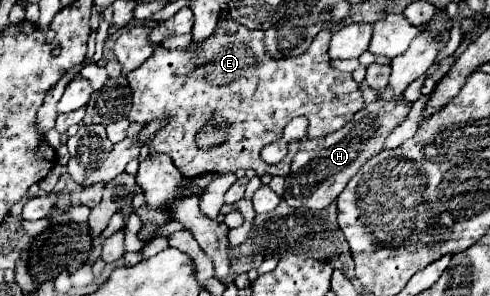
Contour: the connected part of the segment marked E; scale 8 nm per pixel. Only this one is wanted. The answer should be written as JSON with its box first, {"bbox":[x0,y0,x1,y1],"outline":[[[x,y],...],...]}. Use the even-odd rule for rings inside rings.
{"bbox":[127,21,365,179],"outline":[[[225,21],[219,23],[217,33],[213,33],[213,37],[209,37],[201,47],[187,47],[187,49],[179,49],[179,51],[167,51],[165,47],[155,47],[155,53],[143,63],[139,65],[139,69],[133,69],[127,75],[129,87],[133,91],[133,107],[129,113],[131,121],[137,123],[149,123],[155,117],[161,115],[171,115],[171,121],[167,127],[163,127],[155,139],[149,145],[149,153],[165,153],[173,159],[175,167],[183,173],[183,177],[195,179],[207,173],[235,173],[237,169],[253,169],[255,175],[263,177],[263,175],[281,175],[285,177],[289,173],[289,165],[291,159],[297,153],[297,143],[289,143],[289,153],[287,157],[277,163],[277,165],[267,165],[261,159],[261,149],[271,143],[277,141],[283,135],[285,125],[293,119],[293,117],[307,117],[309,127],[307,127],[307,137],[325,137],[337,129],[345,127],[351,117],[359,111],[365,109],[365,101],[361,97],[359,85],[357,81],[351,77],[351,73],[341,73],[337,69],[331,67],[331,59],[327,55],[329,49],[329,41],[331,41],[331,31],[321,31],[317,33],[317,37],[313,39],[313,43],[309,45],[309,49],[305,53],[301,53],[299,57],[293,59],[269,59],[265,55],[265,47],[263,47],[263,31],[251,31],[239,23]],[[213,119],[219,119],[219,123],[223,125],[231,125],[223,145],[217,147],[217,151],[201,151],[195,135],[201,131],[201,127]]]}

